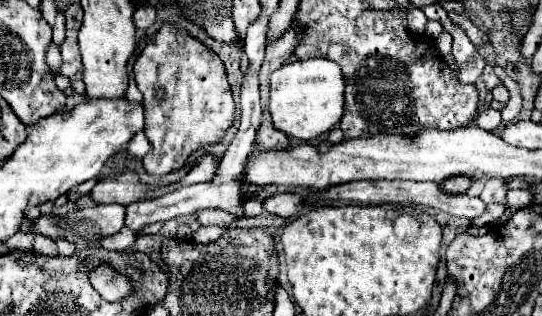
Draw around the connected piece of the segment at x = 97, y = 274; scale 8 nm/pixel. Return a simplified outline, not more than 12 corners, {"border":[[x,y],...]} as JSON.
{"border":[[110,266],[90,272],[90,282],[106,300],[122,300],[132,294],[126,276]]}

